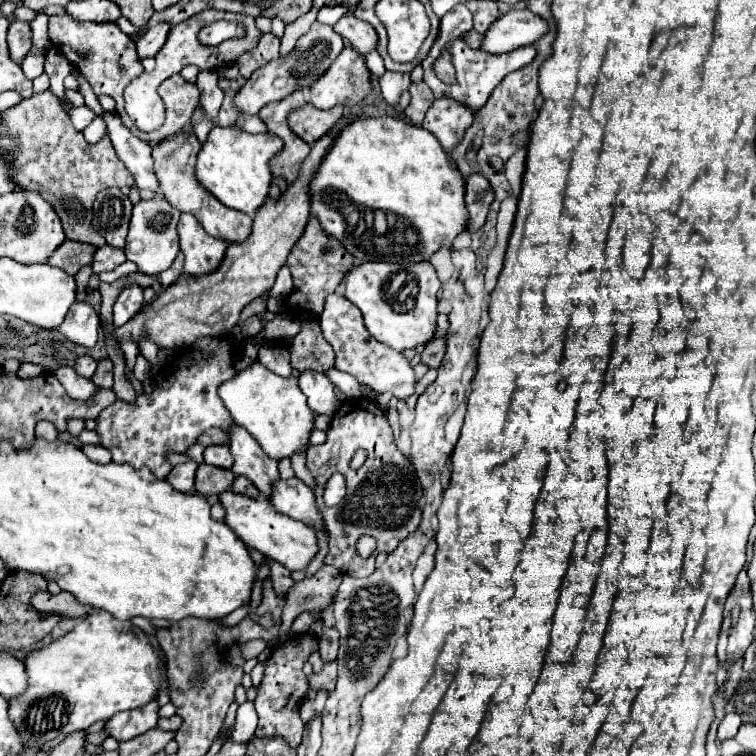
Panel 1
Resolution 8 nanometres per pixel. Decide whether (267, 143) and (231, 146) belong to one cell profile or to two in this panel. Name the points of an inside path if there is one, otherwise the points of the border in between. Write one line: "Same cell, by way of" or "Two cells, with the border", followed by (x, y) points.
Same cell, by way of (250, 144)

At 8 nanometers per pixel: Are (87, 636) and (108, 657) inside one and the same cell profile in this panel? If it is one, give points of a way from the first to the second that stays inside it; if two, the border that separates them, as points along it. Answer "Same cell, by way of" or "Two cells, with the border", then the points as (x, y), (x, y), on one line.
Same cell, by way of (92, 653)

